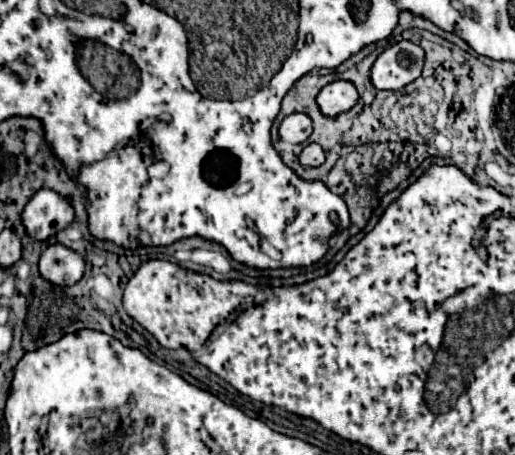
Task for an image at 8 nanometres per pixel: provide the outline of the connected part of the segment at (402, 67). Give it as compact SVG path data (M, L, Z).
M400 41L386 49L372 65L372 83L376 89L402 89L420 77L424 51L412 41Z

